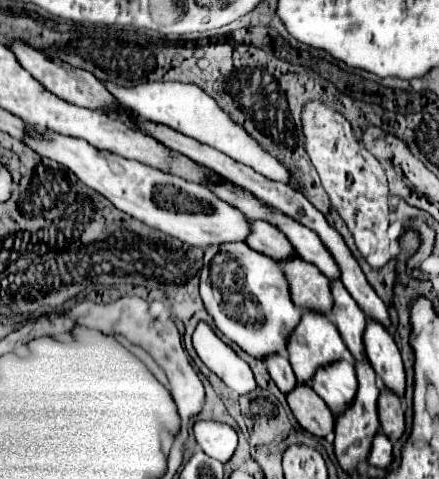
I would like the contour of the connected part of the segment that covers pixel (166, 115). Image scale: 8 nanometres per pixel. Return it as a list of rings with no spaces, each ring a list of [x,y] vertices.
[[[101,81],[109,93],[119,99],[125,107],[133,109],[137,115],[141,115],[143,119],[149,119],[153,123],[161,123],[167,125],[179,133],[185,133],[187,137],[193,137],[205,145],[215,147],[217,151],[233,157],[235,161],[255,169],[257,173],[261,173],[263,177],[271,179],[271,181],[279,181],[287,187],[295,187],[301,189],[303,185],[295,181],[291,169],[281,163],[275,155],[271,155],[257,139],[253,139],[245,127],[237,121],[233,121],[229,117],[227,111],[223,111],[217,101],[205,93],[199,85],[191,85],[191,83],[181,83],[181,81],[147,81],[141,85],[115,85],[113,81]]]

